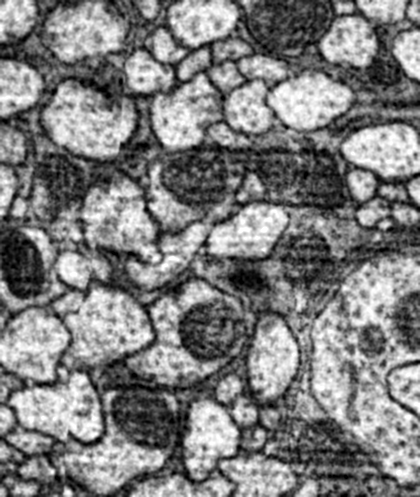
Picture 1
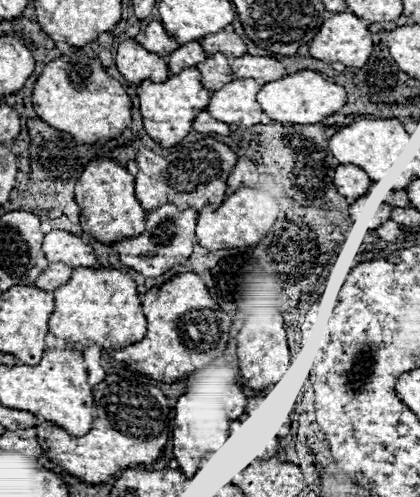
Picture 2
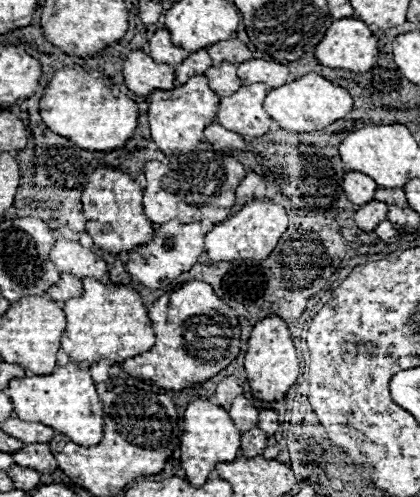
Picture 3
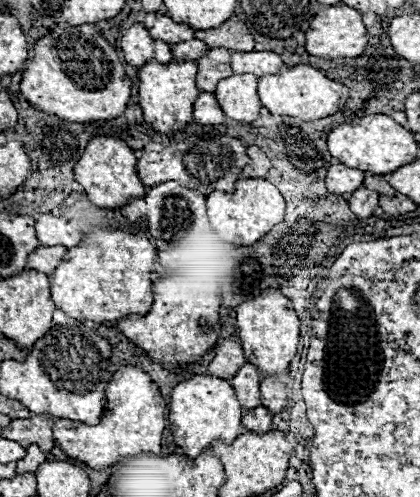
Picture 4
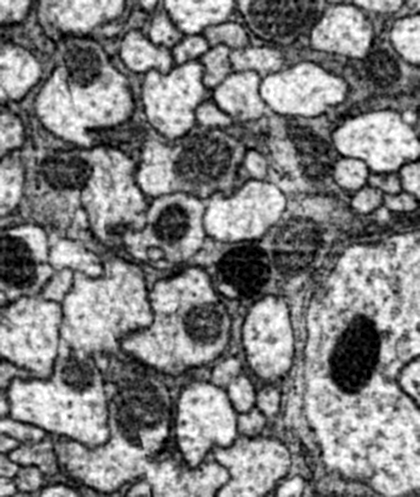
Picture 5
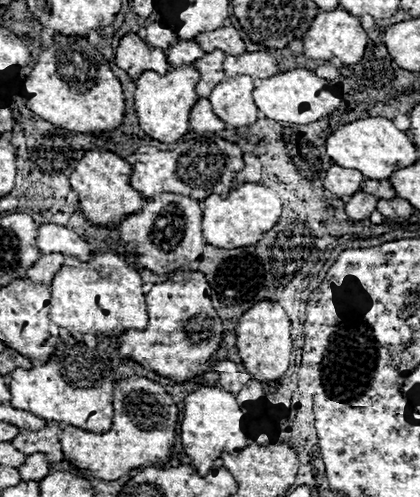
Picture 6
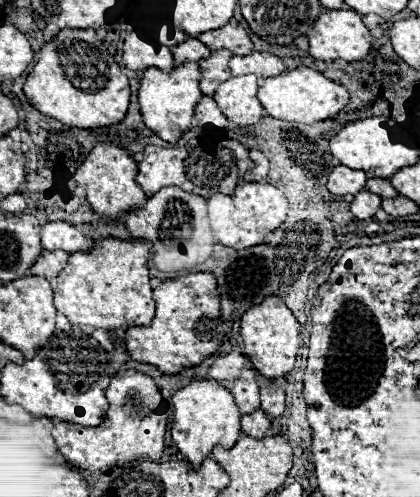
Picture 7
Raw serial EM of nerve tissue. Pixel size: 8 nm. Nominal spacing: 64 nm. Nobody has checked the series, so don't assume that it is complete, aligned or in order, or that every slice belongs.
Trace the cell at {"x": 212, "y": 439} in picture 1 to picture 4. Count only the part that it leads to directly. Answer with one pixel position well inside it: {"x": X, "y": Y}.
{"x": 204, "y": 410}

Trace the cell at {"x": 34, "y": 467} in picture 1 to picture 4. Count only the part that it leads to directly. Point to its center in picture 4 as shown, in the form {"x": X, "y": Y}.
{"x": 38, "y": 429}

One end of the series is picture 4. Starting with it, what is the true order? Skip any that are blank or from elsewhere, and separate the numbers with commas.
4, 7, 6, 5, 2, 3, 1

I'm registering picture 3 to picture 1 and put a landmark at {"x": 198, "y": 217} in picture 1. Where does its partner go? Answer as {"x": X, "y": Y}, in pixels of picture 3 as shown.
{"x": 197, "y": 223}

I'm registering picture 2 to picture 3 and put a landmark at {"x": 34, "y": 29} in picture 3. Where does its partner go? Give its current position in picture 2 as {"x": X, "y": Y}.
{"x": 30, "y": 26}

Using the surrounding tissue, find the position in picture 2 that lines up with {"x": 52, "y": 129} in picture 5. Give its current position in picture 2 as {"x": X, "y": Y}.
{"x": 46, "y": 116}

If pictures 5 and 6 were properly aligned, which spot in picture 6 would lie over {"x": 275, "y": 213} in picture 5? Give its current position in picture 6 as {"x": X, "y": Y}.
{"x": 270, "y": 222}

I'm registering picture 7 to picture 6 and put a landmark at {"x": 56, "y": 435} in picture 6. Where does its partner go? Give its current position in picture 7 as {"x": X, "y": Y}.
{"x": 49, "y": 434}

